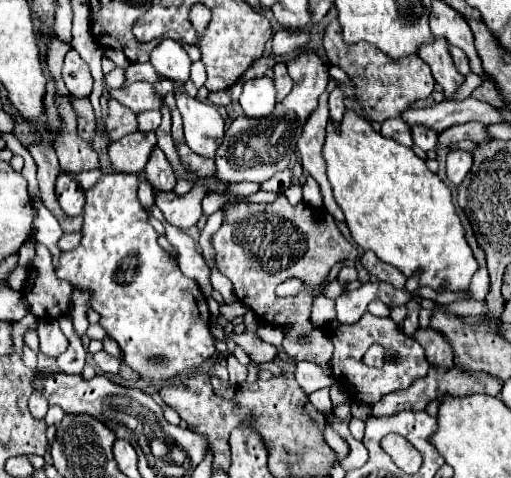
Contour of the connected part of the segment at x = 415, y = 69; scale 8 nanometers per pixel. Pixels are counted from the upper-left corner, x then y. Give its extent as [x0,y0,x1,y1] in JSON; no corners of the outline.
[324,25,434,121]

